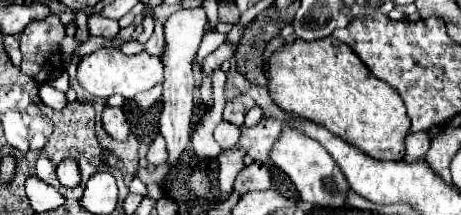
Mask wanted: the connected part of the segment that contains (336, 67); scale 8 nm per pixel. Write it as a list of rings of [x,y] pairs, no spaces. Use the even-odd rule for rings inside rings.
[[[333,36],[321,40],[293,40],[269,56],[269,96],[293,116],[305,116],[325,124],[349,144],[355,144],[377,160],[401,160],[405,156],[405,136],[409,116],[399,94],[383,80],[375,78],[361,58]]]

